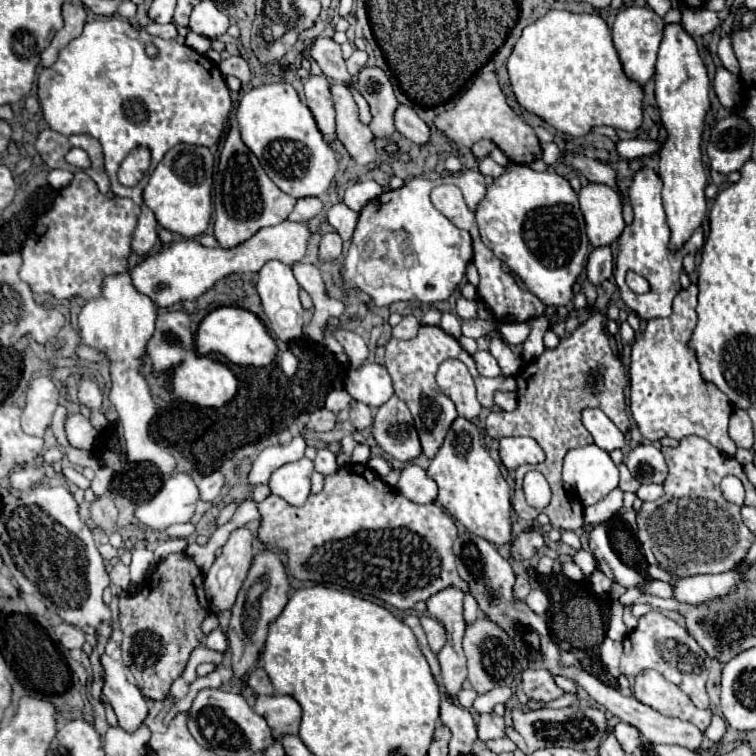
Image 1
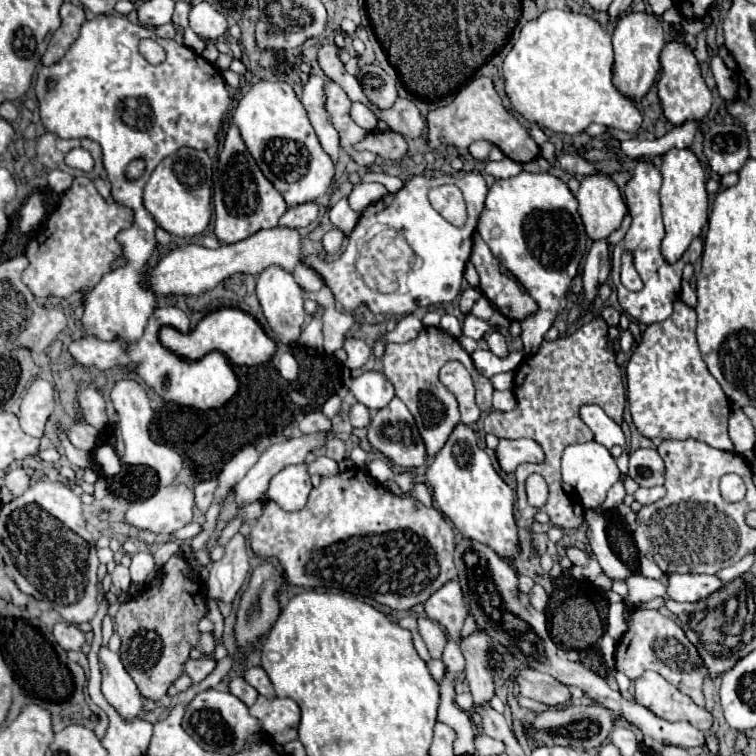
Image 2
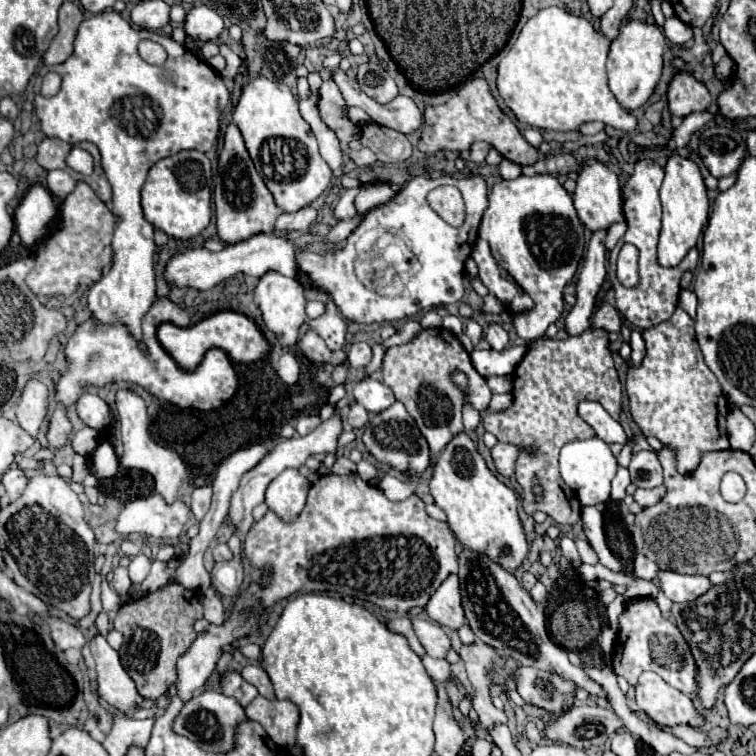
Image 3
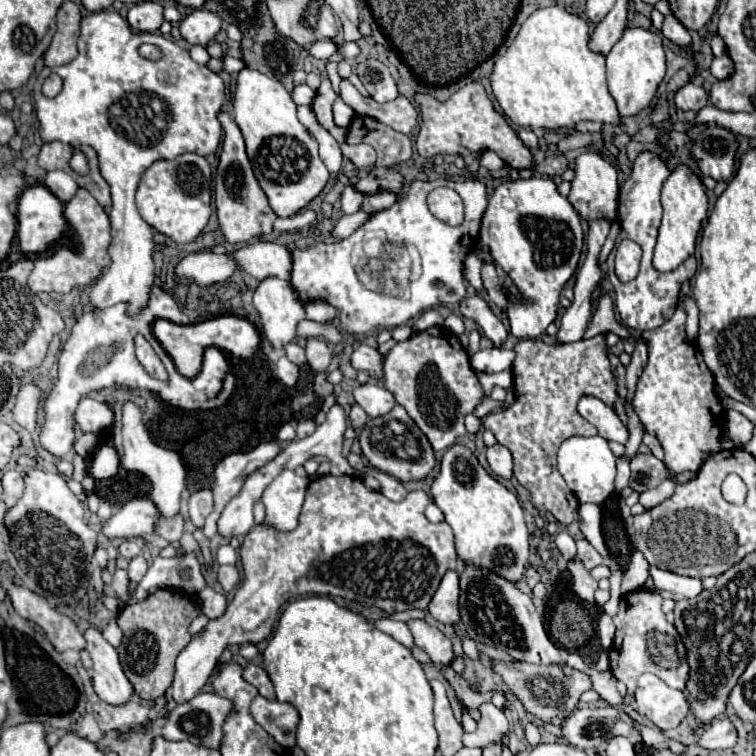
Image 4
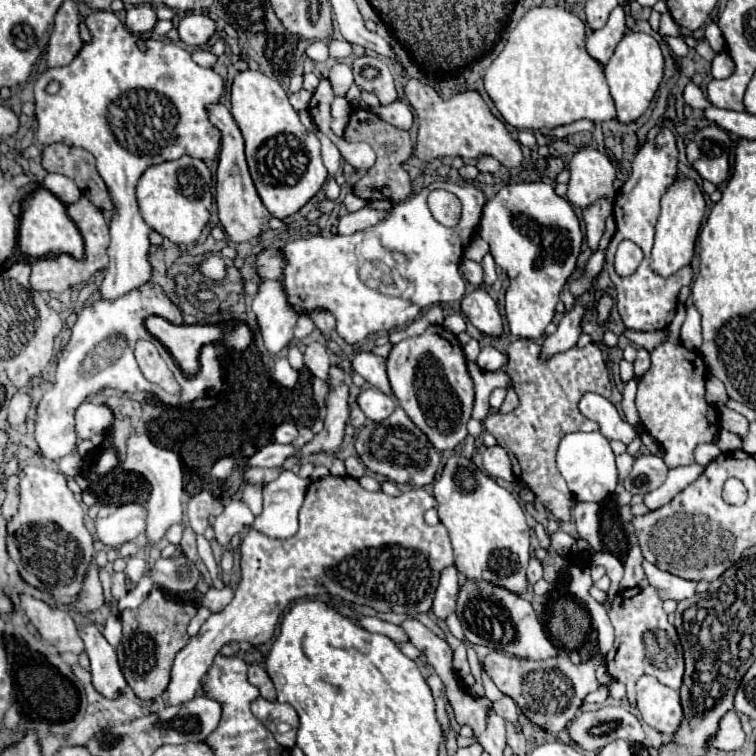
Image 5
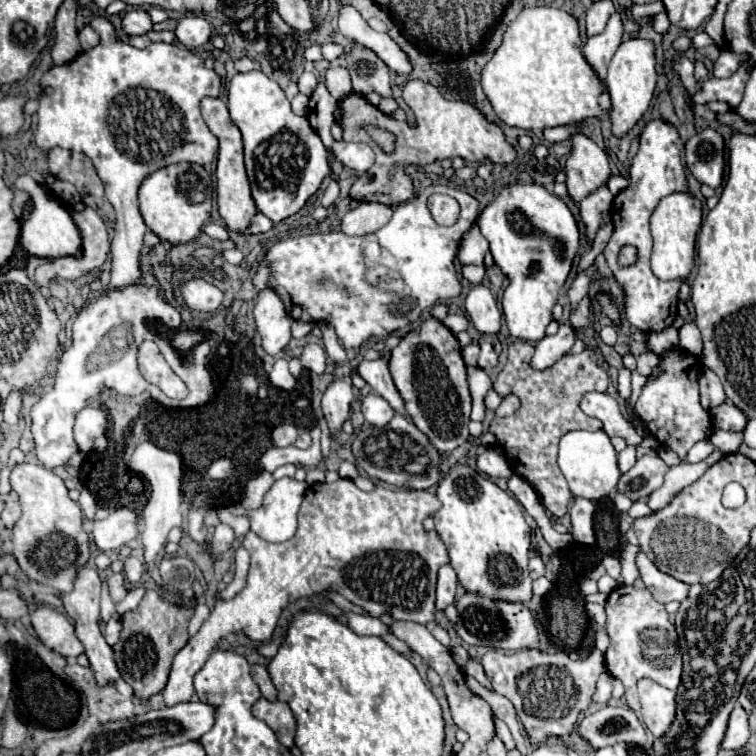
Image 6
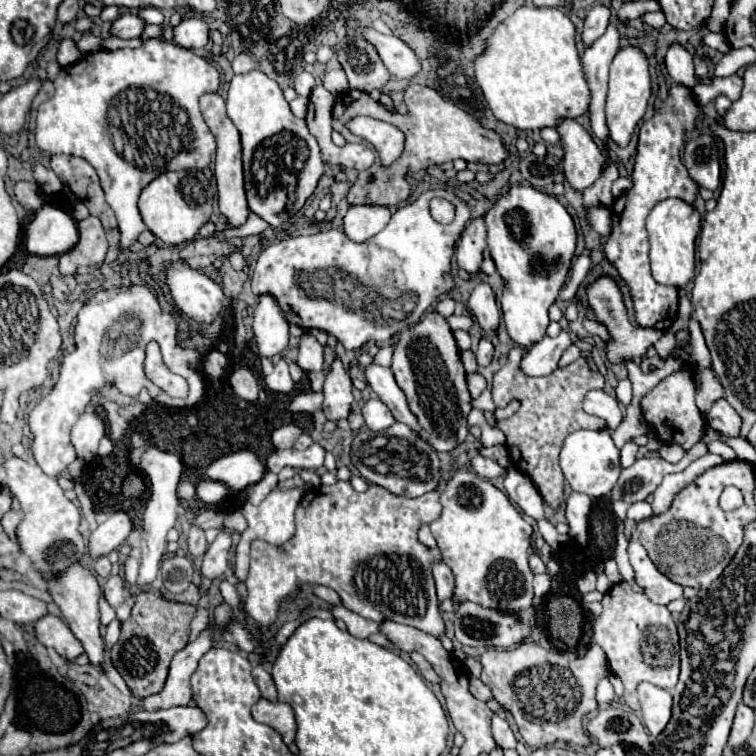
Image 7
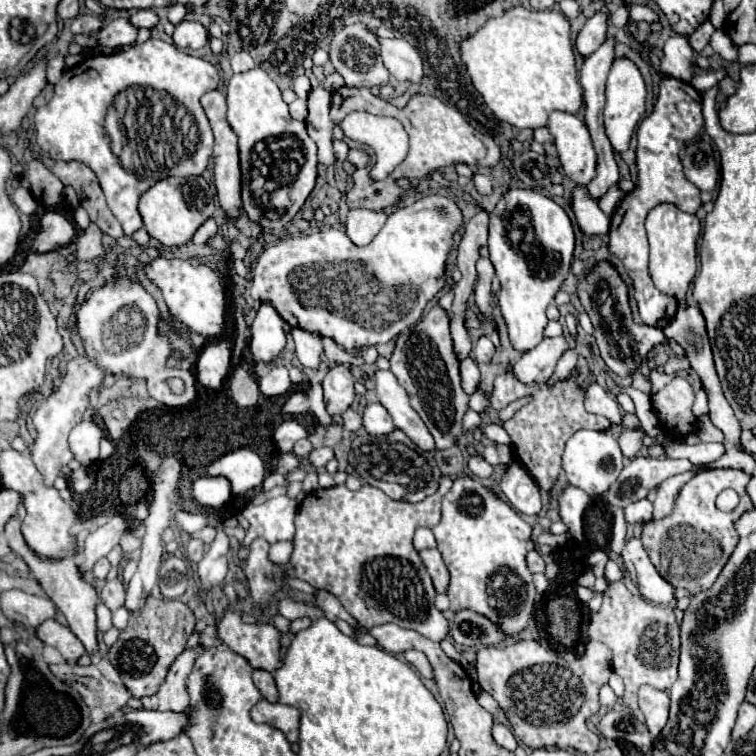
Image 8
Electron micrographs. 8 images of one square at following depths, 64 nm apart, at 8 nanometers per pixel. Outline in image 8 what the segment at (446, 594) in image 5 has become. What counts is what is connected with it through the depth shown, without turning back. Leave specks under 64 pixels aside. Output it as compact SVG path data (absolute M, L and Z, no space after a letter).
M436 548L420 550L420 560L424 562L424 566L426 566L426 570L428 570L430 578L432 578L436 592L446 592L446 582L450 580L450 576L448 576L448 570L446 570L438 550Z

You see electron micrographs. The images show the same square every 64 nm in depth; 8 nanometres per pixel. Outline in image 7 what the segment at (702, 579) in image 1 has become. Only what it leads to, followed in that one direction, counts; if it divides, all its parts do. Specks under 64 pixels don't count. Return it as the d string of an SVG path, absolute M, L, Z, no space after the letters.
M640 542L628 544L628 558L630 558L630 564L634 568L636 584L644 590L644 594L654 604L666 606L672 600L682 598L682 588L658 572L658 568L652 564L652 560L648 558L648 554Z

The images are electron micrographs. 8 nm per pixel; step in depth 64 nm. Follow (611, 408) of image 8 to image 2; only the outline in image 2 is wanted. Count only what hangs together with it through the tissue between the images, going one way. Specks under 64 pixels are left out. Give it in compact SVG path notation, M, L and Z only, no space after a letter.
M586 404L580 408L580 418L584 424L594 432L594 440L604 444L606 448L612 448L616 444L624 446L624 432L622 428L604 414L604 410L596 404Z

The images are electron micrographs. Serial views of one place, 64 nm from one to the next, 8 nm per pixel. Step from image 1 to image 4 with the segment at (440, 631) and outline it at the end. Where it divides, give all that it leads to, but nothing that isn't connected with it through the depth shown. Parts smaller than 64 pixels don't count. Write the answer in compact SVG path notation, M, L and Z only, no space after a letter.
M408 620L406 622L416 646L420 646L434 664L442 664L448 666L454 660L454 652L452 652L452 642L434 626L430 626L424 620Z

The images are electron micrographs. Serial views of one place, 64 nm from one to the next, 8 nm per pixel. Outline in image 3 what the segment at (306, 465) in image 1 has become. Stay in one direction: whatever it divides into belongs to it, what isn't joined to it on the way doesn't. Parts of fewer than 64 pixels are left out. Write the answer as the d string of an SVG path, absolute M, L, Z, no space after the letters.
M290 468L278 474L266 488L266 506L284 522L292 522L306 504L310 482L298 470Z

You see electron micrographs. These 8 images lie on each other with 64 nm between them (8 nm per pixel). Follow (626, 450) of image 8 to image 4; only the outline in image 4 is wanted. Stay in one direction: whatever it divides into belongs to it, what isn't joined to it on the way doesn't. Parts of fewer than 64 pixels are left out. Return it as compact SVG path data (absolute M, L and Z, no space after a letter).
M624 456L618 458L618 476L616 476L616 492L620 492L622 488L628 486L628 478L630 478L630 464Z

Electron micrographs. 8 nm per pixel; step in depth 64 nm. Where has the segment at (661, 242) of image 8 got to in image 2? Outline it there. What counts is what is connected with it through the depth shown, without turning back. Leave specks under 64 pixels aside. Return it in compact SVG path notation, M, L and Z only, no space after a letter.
M670 150L662 158L662 188L660 188L660 202L662 202L662 218L664 218L664 230L666 236L662 240L662 256L668 264L674 264L682 258L686 248L694 238L700 236L702 226L708 220L708 194L706 194L706 180L704 170L698 162L698 158L688 150Z

